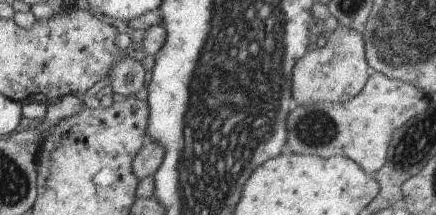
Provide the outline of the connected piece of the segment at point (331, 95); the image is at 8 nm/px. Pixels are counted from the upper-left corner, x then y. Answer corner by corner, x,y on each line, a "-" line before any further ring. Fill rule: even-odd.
339,25
332,34
327,34
325,42
327,44
319,52
315,52
315,56
313,52
307,52
293,66
291,94
295,106
317,102
343,104
356,96
369,78
371,70
363,54
364,41
361,39
360,31

